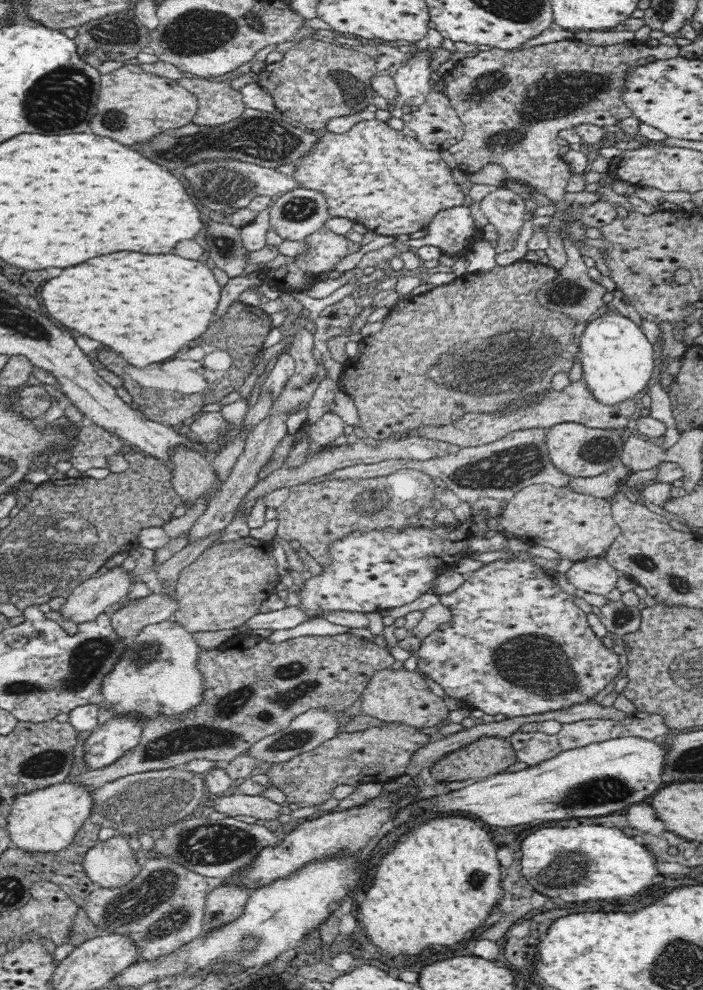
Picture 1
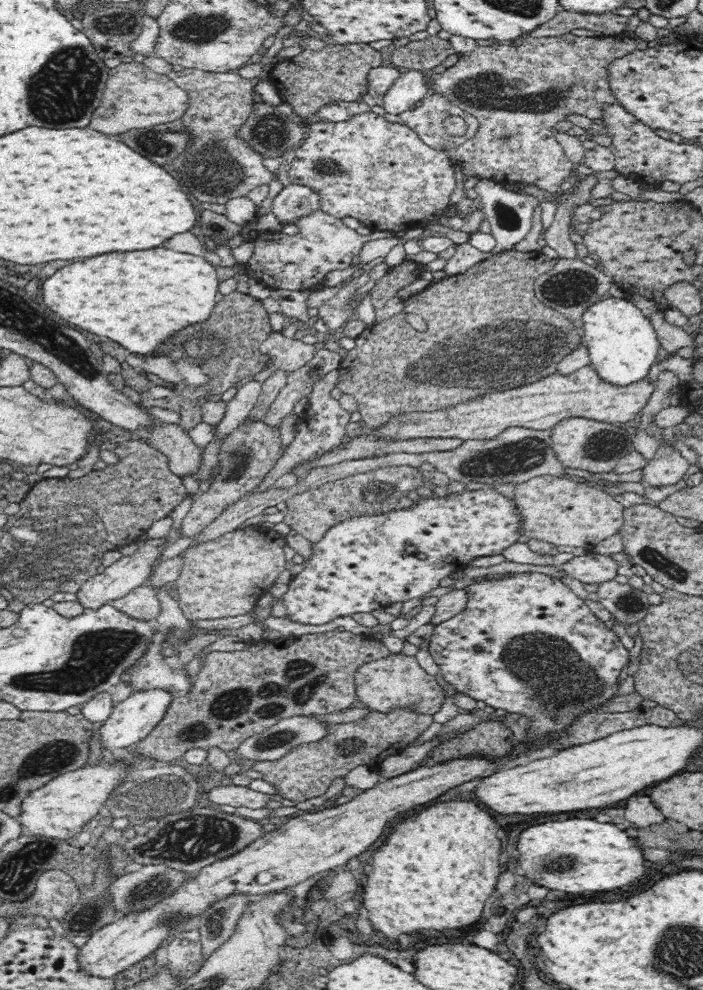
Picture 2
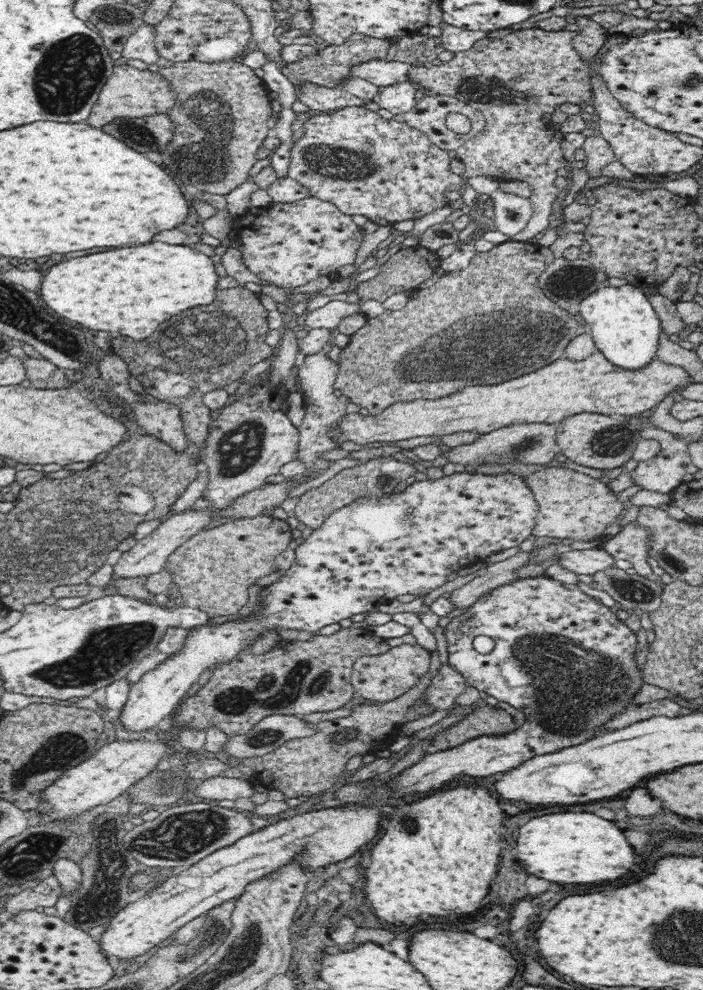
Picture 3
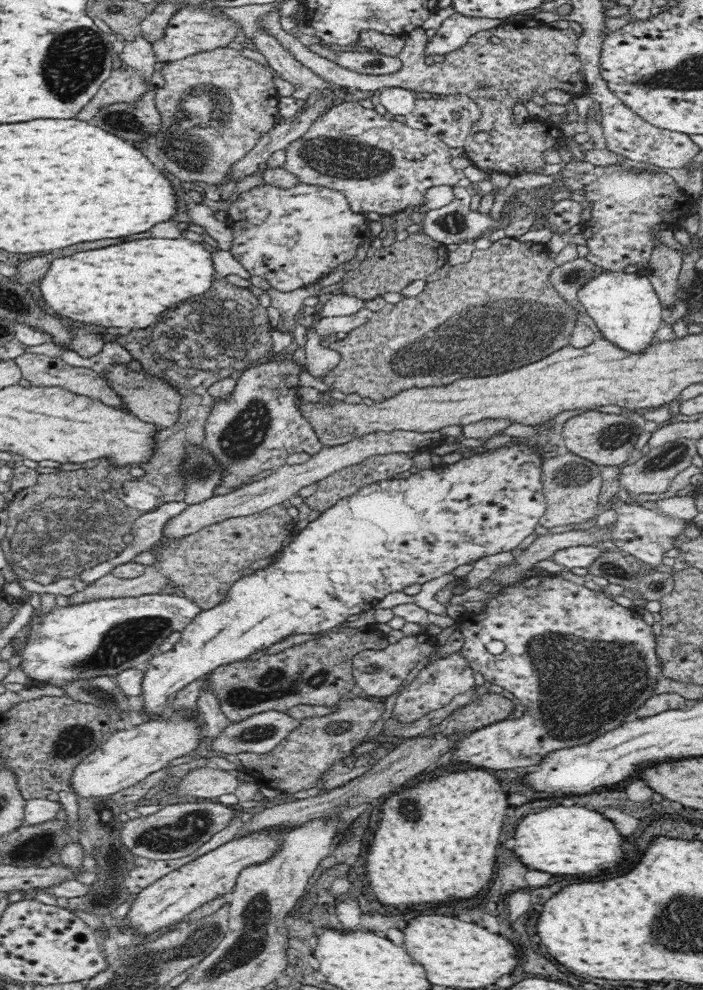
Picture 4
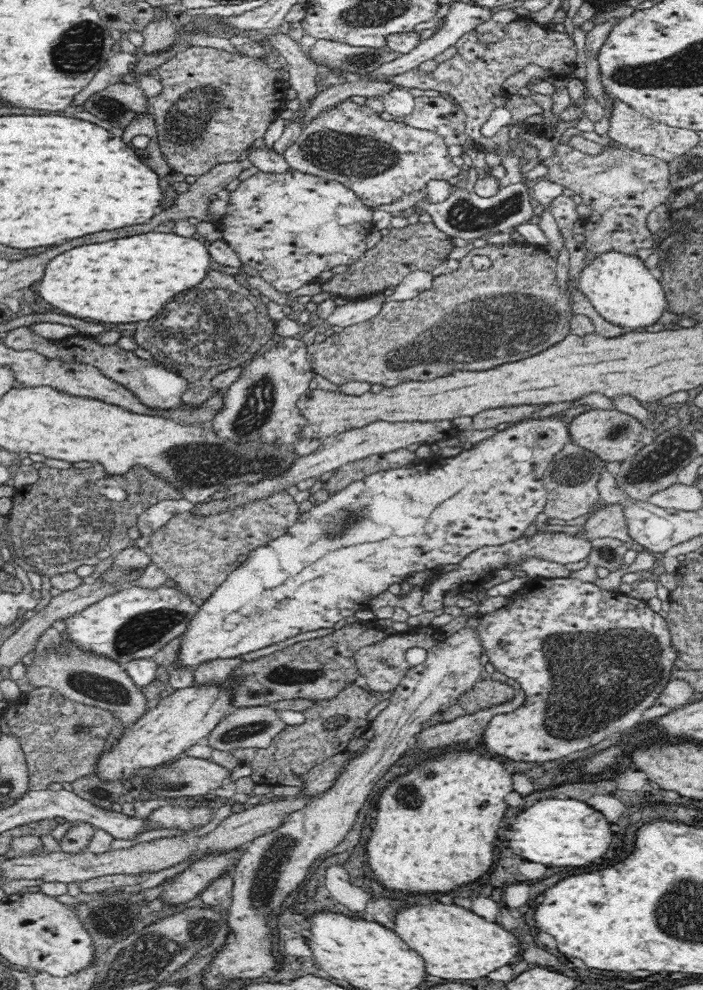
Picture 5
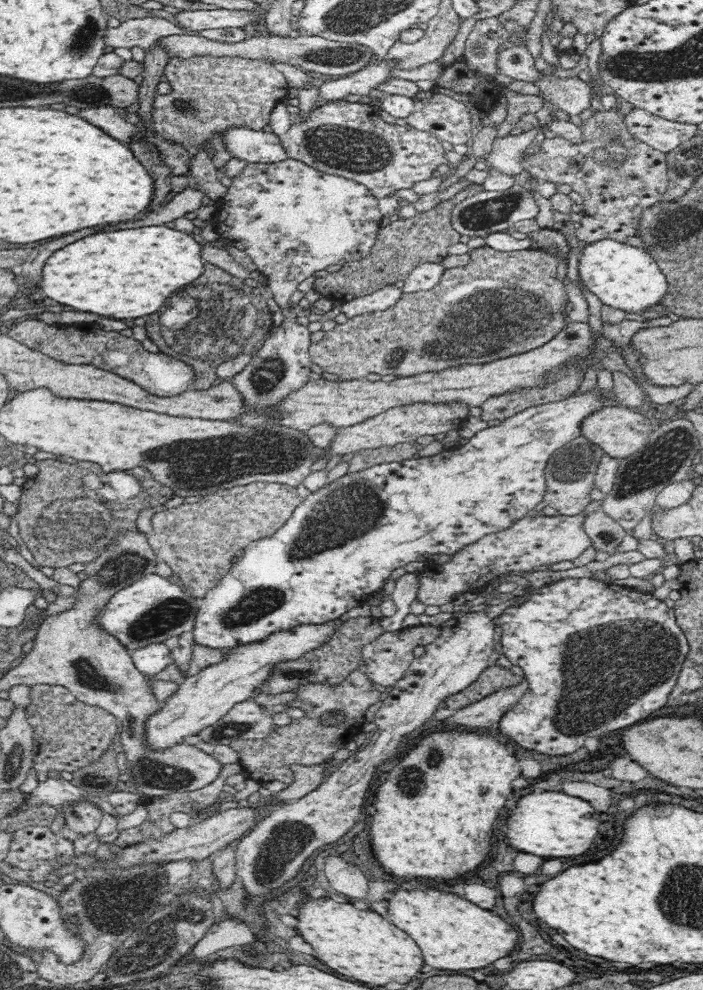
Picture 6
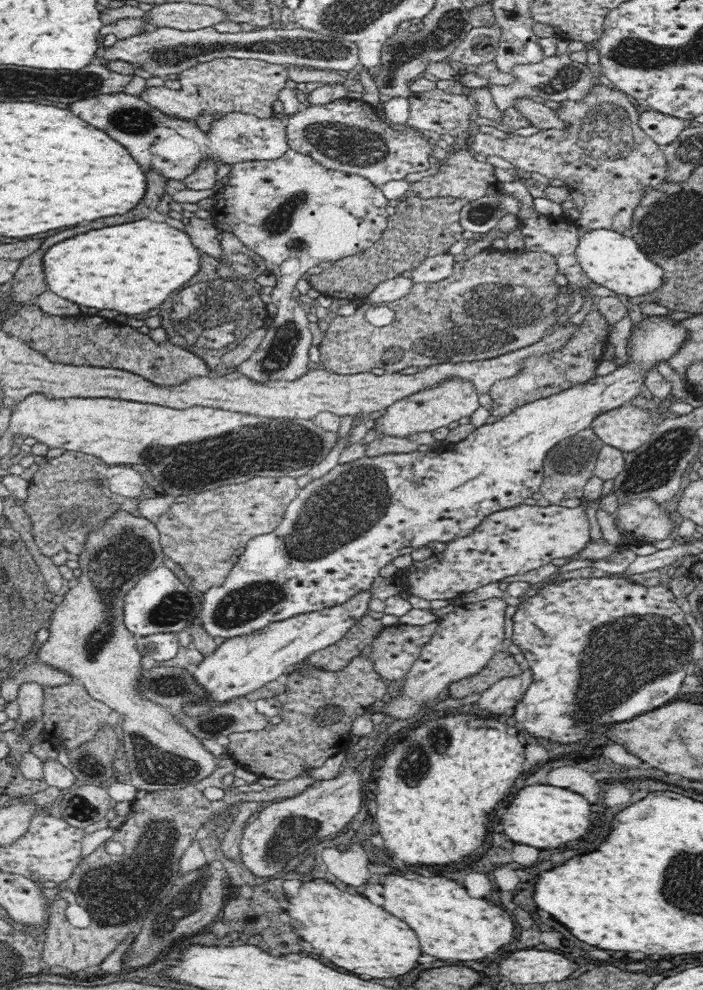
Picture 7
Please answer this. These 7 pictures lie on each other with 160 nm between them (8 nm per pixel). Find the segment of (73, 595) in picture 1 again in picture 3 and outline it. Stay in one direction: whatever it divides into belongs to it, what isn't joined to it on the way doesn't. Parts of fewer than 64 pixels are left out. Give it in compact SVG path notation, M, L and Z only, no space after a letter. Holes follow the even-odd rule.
M190 509L184 510L182 513L176 513L170 519L160 523L156 530L153 530L146 538L136 541L136 544L130 550L121 554L118 562L111 566L112 578L110 580L138 577L148 579L150 575L160 572L165 568L168 556L180 545L200 532L212 519L212 515L208 511L198 512Z

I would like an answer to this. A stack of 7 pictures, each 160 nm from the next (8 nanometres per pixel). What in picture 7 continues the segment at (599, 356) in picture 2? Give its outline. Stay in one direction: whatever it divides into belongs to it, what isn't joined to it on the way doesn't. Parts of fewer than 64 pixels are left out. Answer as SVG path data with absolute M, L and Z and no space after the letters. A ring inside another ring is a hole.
M596 229L582 233L575 252L579 265L593 286L604 286L616 296L633 298L656 292L664 282L660 264L652 262L648 255L636 244L633 237L628 238L608 229Z

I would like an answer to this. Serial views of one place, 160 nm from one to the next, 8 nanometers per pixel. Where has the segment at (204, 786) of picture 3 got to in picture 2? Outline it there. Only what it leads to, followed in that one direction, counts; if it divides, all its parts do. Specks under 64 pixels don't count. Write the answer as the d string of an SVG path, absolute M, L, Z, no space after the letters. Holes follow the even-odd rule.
M238 785L216 787L207 792L207 796L215 807L228 804L228 806L234 808L245 806L252 810L266 808L271 800L268 794L254 791L247 786Z

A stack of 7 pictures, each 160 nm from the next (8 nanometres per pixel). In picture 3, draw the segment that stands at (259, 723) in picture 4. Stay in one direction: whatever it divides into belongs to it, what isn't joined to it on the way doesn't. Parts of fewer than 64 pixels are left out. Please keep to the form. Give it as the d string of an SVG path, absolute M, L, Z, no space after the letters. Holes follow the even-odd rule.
M268 715L242 736L231 736L224 750L236 759L264 756L288 740L316 733L316 728L296 715Z

